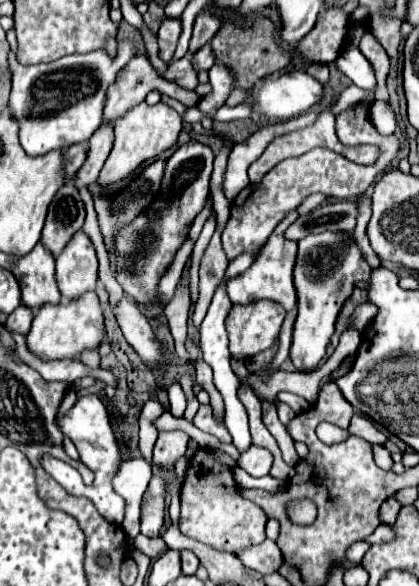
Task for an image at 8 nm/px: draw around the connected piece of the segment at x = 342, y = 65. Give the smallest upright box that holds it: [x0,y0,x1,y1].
[334,47,376,91]

